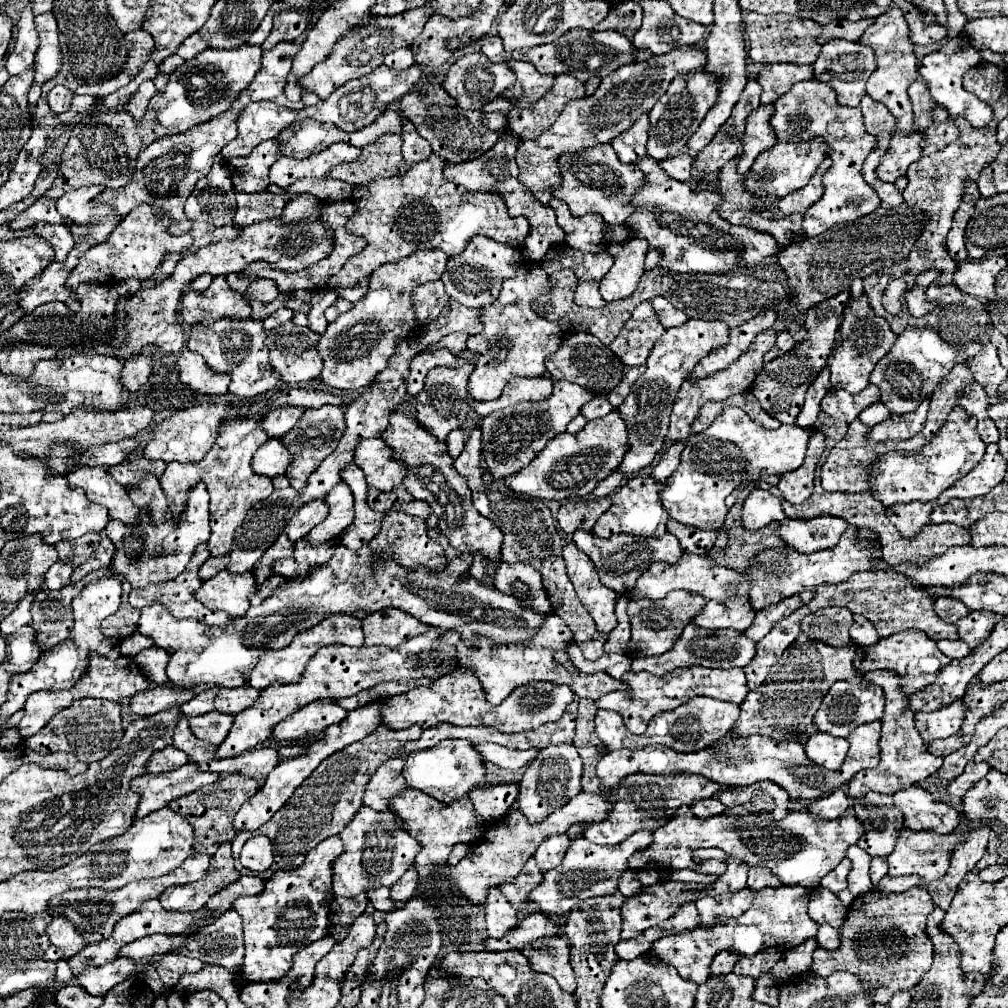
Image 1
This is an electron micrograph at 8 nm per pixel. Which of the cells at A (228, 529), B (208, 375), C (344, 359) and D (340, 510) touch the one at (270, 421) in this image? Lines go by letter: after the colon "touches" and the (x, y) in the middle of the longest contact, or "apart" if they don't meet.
A: touches (262, 427)
B: apart
C: apart
D: apart

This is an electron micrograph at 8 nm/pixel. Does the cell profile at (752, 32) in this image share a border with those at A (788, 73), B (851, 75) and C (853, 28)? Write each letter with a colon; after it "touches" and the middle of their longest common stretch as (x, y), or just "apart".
A: touches (790, 63)
B: touches (818, 55)
C: touches (817, 37)

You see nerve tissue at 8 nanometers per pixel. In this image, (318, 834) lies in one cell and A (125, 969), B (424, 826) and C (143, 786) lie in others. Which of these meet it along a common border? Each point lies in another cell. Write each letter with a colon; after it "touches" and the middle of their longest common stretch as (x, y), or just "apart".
A: apart
B: apart
C: apart

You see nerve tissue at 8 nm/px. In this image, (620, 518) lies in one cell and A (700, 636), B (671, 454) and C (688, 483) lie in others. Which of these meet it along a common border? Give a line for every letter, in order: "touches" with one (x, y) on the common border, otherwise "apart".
A: apart
B: touches (656, 479)
C: touches (661, 502)

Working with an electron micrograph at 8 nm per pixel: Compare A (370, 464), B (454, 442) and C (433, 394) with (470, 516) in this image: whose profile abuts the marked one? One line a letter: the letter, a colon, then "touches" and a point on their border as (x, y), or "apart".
A: touches (395, 458)
B: touches (447, 452)
C: touches (426, 429)

